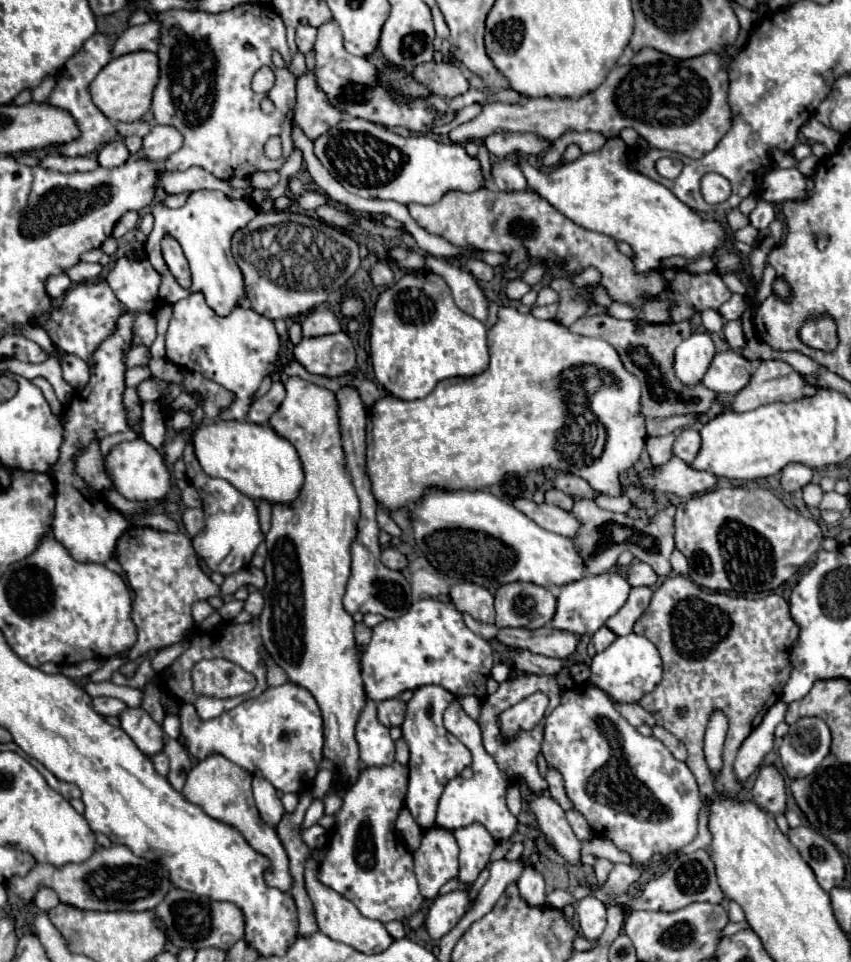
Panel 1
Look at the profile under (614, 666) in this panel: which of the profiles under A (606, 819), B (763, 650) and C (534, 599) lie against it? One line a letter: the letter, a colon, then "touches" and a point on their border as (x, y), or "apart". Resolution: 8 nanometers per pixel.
A: touches (602, 690)
B: touches (661, 662)
C: apart

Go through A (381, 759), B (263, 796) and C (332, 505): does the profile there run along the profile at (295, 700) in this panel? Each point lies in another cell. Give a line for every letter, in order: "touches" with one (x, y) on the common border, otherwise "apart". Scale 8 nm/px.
A: apart
B: touches (268, 781)
C: touches (319, 710)

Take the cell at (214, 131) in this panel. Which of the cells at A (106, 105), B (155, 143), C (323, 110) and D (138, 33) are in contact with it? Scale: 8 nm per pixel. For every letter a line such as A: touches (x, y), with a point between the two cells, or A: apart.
A: touches (156, 83)
B: touches (178, 131)
C: touches (295, 99)
D: touches (159, 34)

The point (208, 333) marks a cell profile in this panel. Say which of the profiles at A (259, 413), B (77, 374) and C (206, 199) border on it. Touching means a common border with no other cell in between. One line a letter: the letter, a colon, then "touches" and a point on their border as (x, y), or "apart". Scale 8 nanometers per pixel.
A: touches (248, 408)
B: apart
C: touches (207, 303)

